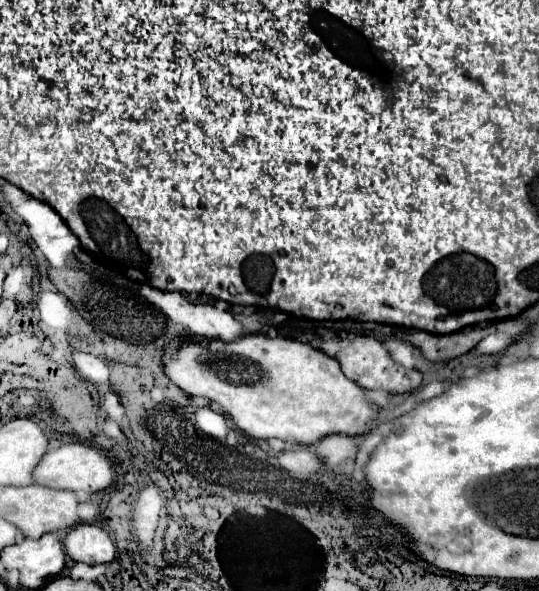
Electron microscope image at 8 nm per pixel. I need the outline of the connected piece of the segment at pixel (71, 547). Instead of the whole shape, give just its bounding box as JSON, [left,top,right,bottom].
[64,525,116,565]

